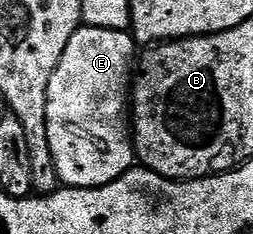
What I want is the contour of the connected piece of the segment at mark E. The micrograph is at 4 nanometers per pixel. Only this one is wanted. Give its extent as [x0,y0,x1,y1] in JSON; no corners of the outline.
[47,25,135,187]

